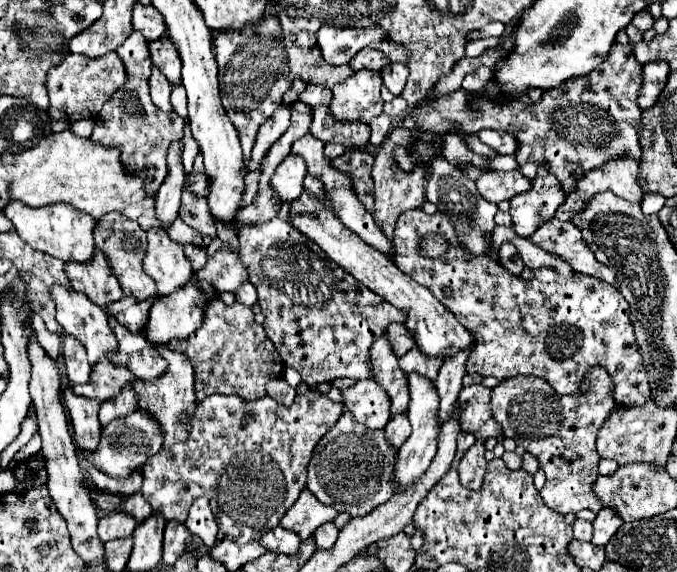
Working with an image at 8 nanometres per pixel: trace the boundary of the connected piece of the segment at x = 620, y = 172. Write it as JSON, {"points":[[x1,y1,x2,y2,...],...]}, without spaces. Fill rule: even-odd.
{"points":[[623,157,605,163,601,169,591,169,583,175,583,179,577,183,577,191,565,199,565,203,555,211,555,217,559,221,573,221,573,215,581,213,581,207,585,207,585,201,593,199,593,195,603,191,613,191,615,195,631,201,641,203,643,193,637,183,637,161]]}

